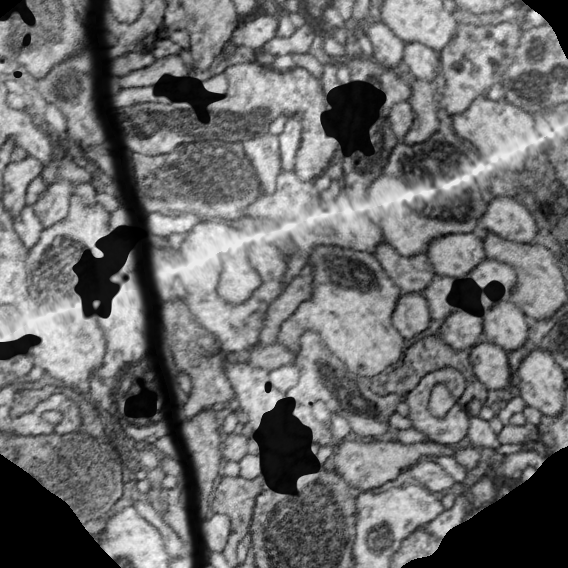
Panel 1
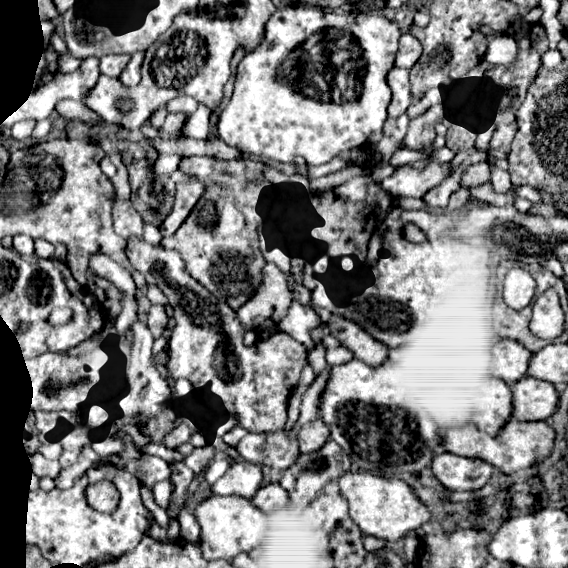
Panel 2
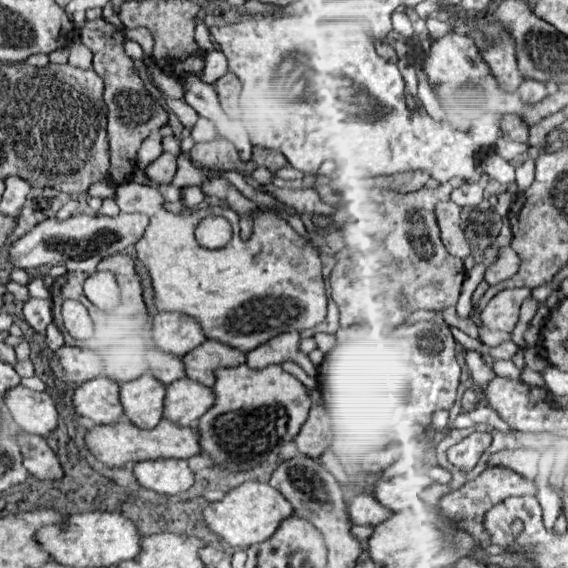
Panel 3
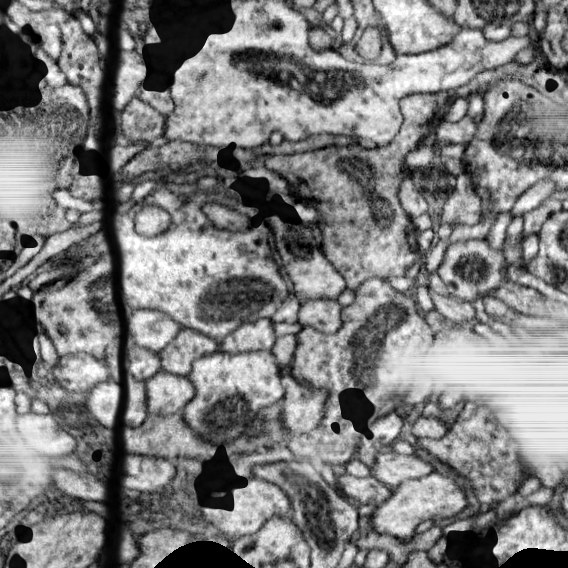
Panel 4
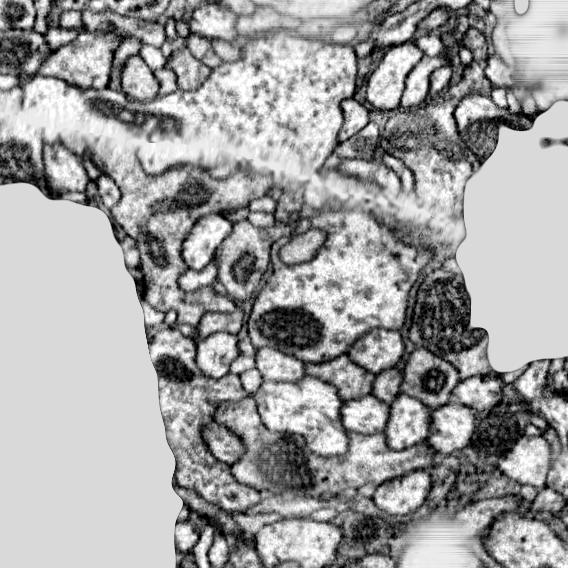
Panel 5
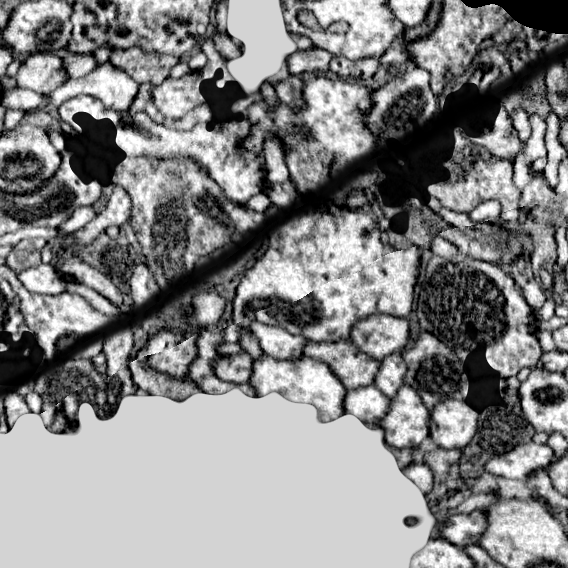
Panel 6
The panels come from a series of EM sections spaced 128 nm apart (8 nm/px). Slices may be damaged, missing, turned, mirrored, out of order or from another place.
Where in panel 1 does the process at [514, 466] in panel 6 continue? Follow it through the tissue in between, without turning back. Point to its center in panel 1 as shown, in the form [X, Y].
[543, 387]

